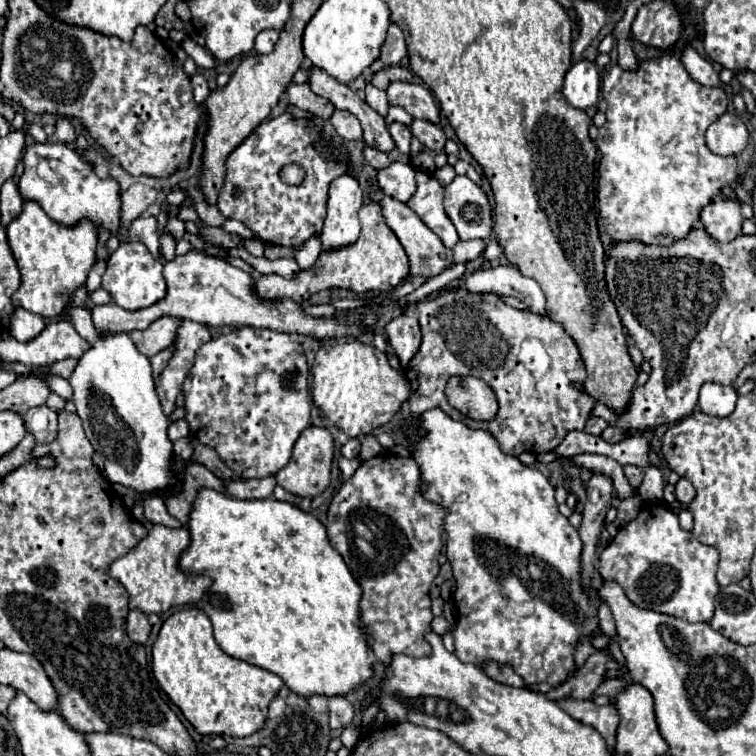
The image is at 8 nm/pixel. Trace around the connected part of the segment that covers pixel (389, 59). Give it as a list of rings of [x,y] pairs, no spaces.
[[[390,25],[388,27],[388,37],[384,43],[384,49],[380,53],[380,59],[390,67],[390,65],[398,65],[406,55],[406,41],[404,41],[404,33],[400,31],[398,25]]]

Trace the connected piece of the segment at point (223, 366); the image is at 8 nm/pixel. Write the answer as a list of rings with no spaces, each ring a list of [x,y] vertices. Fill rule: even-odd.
[[[240,327],[204,343],[194,359],[194,365],[182,385],[184,419],[190,425],[190,435],[214,449],[218,457],[242,479],[262,479],[278,473],[292,455],[300,433],[310,425],[310,369],[300,341],[290,333],[272,329]]]

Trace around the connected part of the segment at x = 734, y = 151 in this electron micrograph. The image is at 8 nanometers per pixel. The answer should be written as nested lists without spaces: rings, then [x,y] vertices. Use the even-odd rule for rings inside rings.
[[[720,115],[706,131],[706,145],[716,155],[738,155],[748,143],[748,129],[738,115]]]

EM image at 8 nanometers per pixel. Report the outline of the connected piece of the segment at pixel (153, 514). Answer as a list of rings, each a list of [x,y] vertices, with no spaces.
[[[148,495],[144,499],[144,517],[150,523],[160,523],[160,525],[166,525],[166,527],[180,527],[182,525],[178,519],[174,519],[166,511],[166,505],[164,505],[160,495]]]

